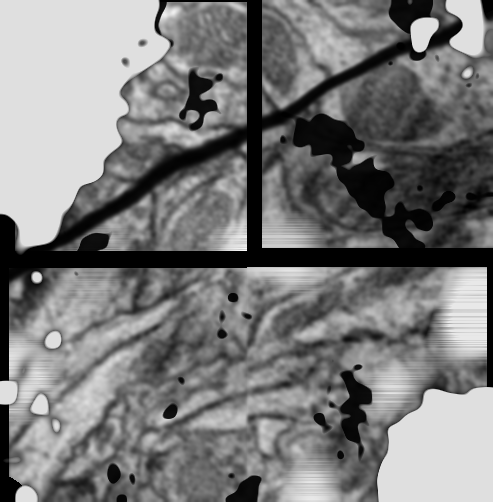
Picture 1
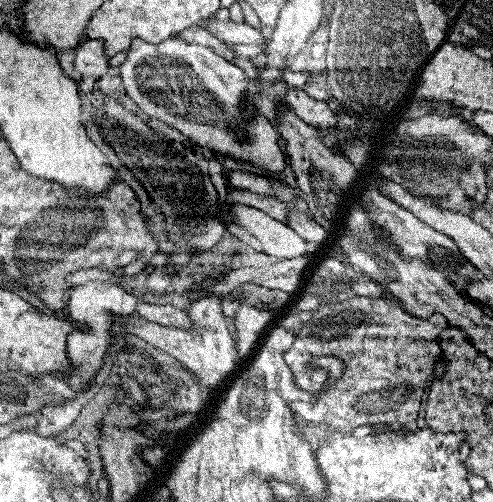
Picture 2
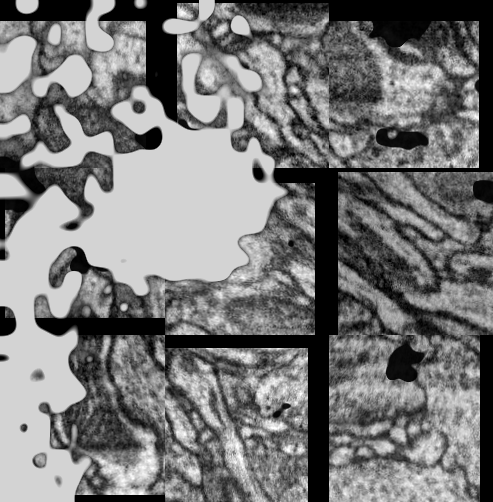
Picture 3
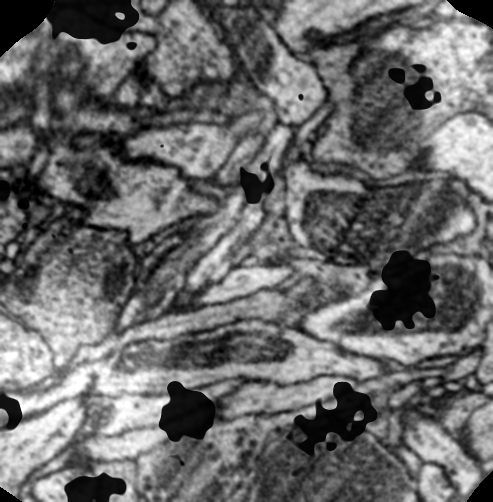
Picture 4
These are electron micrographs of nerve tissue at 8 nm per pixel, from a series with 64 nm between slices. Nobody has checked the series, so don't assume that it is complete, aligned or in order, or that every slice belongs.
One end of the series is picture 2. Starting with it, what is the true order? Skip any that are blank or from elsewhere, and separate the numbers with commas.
2, 4, 3, 1

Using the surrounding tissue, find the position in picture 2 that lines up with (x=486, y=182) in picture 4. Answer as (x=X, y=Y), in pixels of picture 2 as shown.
(x=61, y=93)

